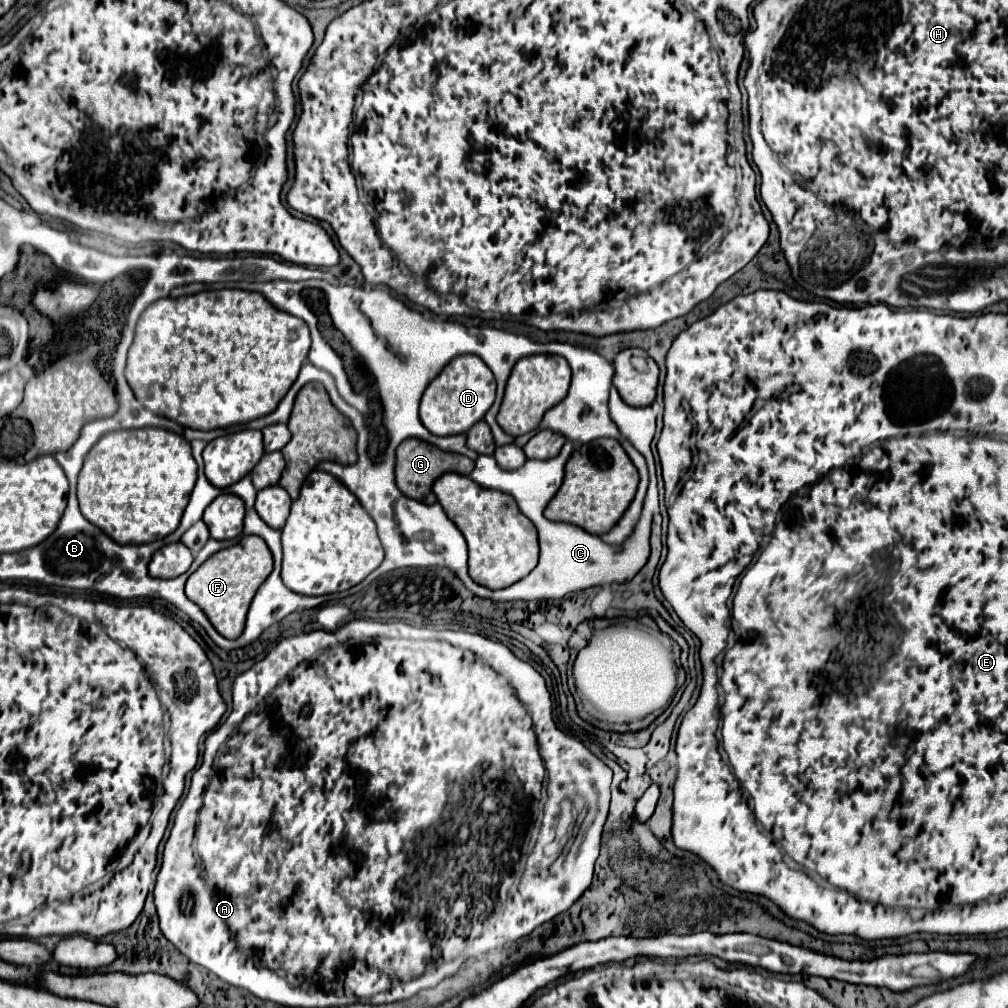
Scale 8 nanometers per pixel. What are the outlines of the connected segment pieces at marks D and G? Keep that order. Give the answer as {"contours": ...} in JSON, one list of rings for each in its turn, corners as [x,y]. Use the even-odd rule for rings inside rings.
{"contours":[[[[460,355],[452,359],[440,375],[426,387],[420,401],[420,421],[434,435],[466,433],[478,423],[496,397],[496,381],[488,365],[478,355]]],[[[406,439],[400,443],[398,451],[396,451],[396,485],[398,489],[410,497],[410,499],[418,499],[426,505],[432,505],[436,501],[434,493],[432,493],[432,483],[444,475],[444,473],[460,473],[460,475],[470,475],[474,469],[474,461],[468,459],[466,455],[460,455],[460,453],[448,453],[448,451],[442,451],[438,449],[436,445],[432,443],[426,443],[422,439]]]]}

